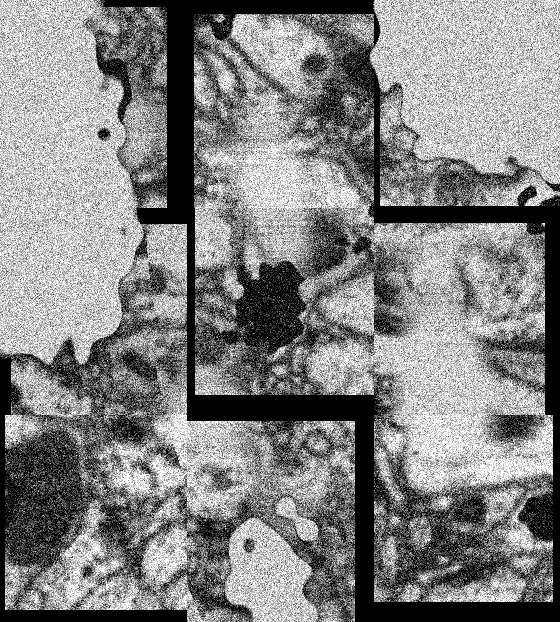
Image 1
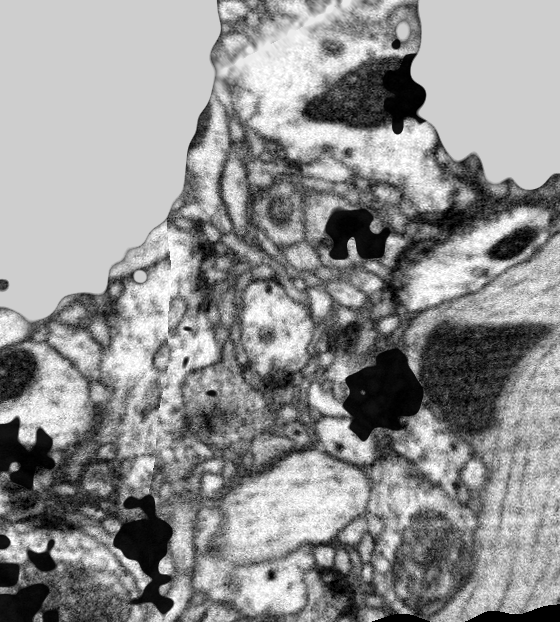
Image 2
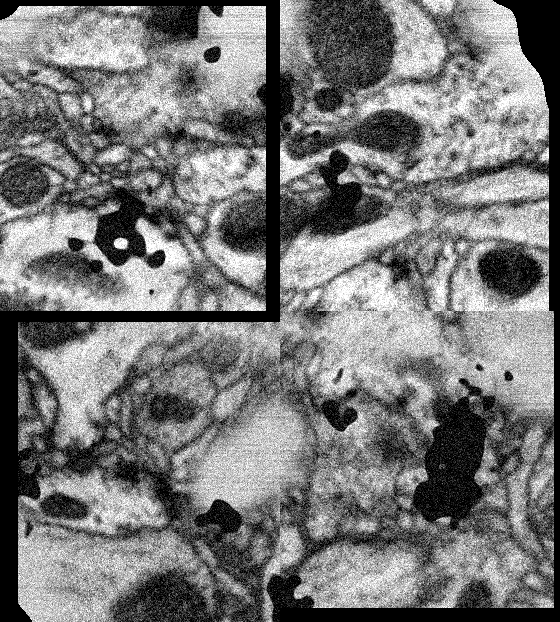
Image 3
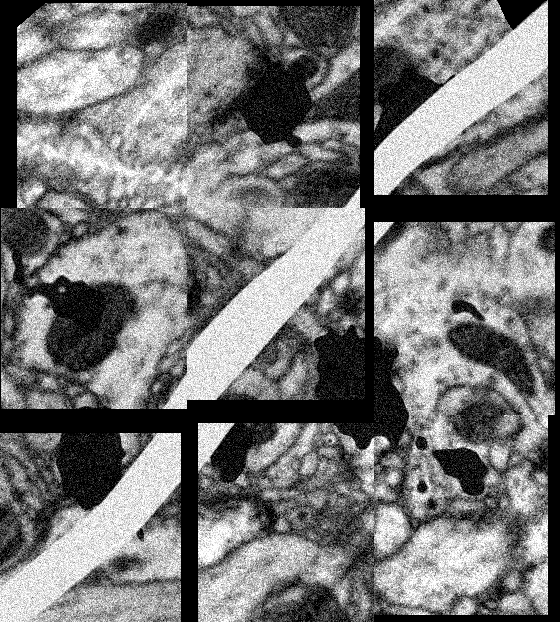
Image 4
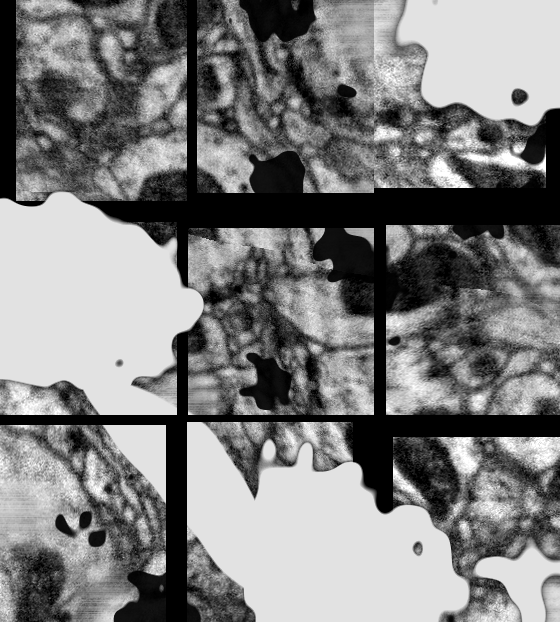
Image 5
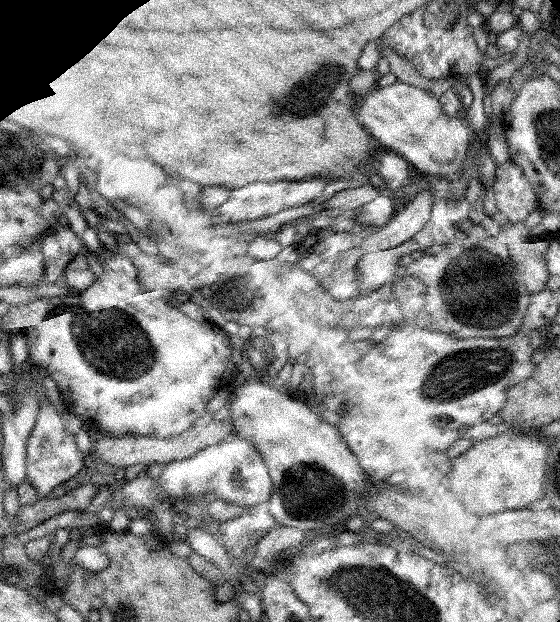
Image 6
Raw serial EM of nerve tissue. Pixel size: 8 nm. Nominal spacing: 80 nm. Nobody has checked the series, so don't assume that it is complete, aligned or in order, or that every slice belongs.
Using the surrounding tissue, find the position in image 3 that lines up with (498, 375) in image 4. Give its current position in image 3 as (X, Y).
(416, 391)

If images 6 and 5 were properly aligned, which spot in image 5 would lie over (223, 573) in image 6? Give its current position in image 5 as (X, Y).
(389, 127)

